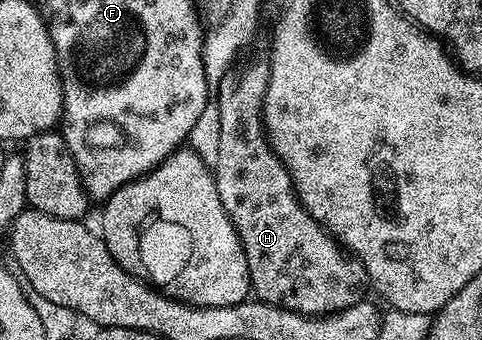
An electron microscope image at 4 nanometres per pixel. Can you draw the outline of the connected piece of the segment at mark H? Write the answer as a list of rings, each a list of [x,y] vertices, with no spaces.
[[[265,61],[250,62],[242,71],[237,71],[238,79],[234,82],[230,94],[226,95],[221,101],[217,101],[218,111],[220,112],[220,152],[216,156],[216,160],[212,164],[214,171],[214,179],[216,180],[216,192],[220,192],[220,204],[224,204],[224,212],[228,212],[228,216],[232,220],[232,224],[238,233],[240,244],[244,248],[244,256],[248,260],[248,272],[250,273],[251,291],[261,301],[272,304],[273,306],[282,306],[286,310],[291,310],[297,314],[312,314],[315,316],[325,316],[335,314],[344,308],[352,308],[352,304],[363,301],[367,297],[368,279],[366,277],[366,269],[360,259],[354,257],[353,254],[347,252],[343,247],[339,246],[338,241],[331,236],[319,222],[312,220],[312,216],[302,206],[302,202],[298,199],[298,195],[294,193],[294,182],[290,179],[290,173],[286,171],[286,165],[279,160],[273,148],[270,147],[270,139],[266,136],[266,125],[262,122],[262,101],[266,95],[266,89],[270,83],[270,67]]]

